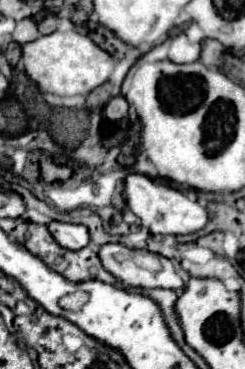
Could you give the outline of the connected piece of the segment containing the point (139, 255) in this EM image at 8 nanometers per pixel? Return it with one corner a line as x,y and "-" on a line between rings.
106,243
100,247
98,257
106,271
110,271
114,277
118,277
126,287
158,287
158,289
172,289
182,293
186,289
184,277
174,269
174,261
156,253
150,253
146,249
128,249
120,243

